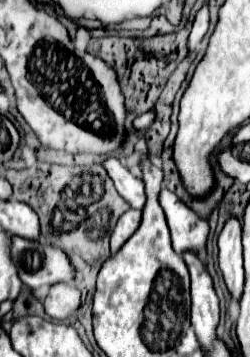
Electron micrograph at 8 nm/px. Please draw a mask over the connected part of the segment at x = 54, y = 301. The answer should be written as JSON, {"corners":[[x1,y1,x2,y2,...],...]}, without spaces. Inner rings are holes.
{"corners":[[57,283,49,289,45,301,45,311,53,319,67,319,81,307,81,291,69,283]]}

